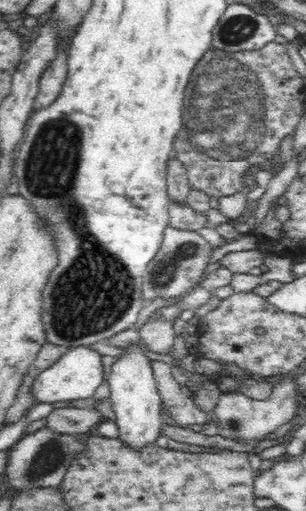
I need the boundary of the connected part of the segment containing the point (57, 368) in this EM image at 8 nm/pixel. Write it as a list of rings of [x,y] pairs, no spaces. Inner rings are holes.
[[[77,346],[68,348],[61,357],[48,367],[33,383],[35,404],[55,403],[55,401],[75,401],[95,395],[95,391],[105,383],[103,355],[91,347]]]

